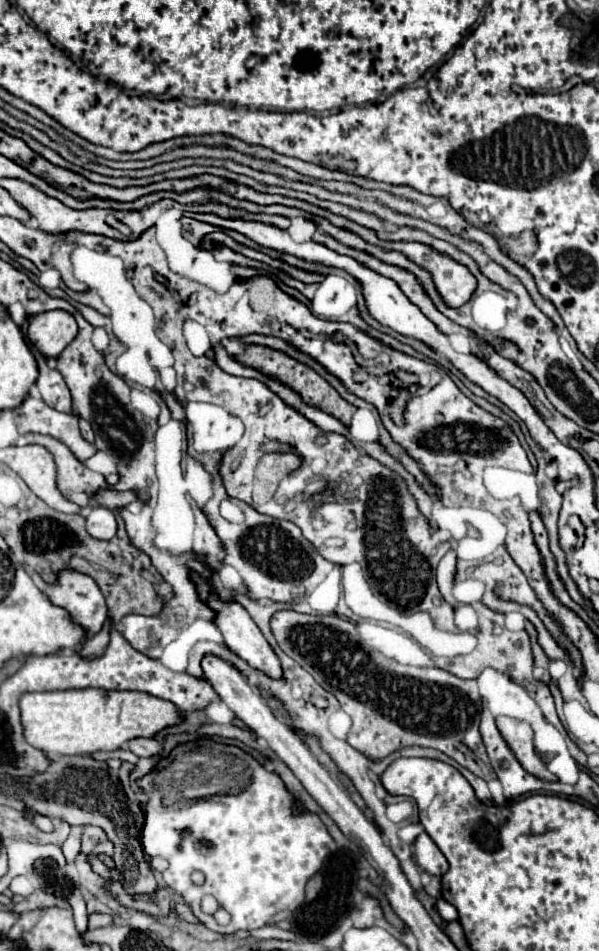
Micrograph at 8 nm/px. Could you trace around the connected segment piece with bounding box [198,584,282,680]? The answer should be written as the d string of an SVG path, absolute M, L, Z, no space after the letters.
M198 584L198 592L200 592L200 598L204 602L208 602L212 608L218 608L218 620L216 620L216 626L218 630L222 632L228 648L240 656L242 660L246 660L254 670L260 670L262 674L274 678L274 680L280 680L282 678L282 666L280 666L280 660L278 656L274 654L274 650L270 648L270 644L266 642L266 638L262 636L262 632L258 630L258 626L254 624L254 620L250 620L250 614L240 606L240 604L222 604L222 600L214 600L214 596L210 596L210 592L206 592L206 584Z

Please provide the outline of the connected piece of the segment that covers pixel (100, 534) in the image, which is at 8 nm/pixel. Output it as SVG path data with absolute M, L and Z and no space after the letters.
M94 508L86 518L86 530L98 540L110 540L116 534L116 516L110 508Z

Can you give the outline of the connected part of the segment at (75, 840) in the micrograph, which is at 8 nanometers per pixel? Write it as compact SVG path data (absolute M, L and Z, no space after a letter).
M72 828L72 834L68 836L68 840L64 842L64 854L66 854L67 865L74 862L74 858L80 852L80 828Z

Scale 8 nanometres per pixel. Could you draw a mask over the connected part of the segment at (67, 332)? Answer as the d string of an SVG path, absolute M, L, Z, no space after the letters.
M64 310L42 312L30 318L28 340L46 358L58 358L78 332L76 320Z

